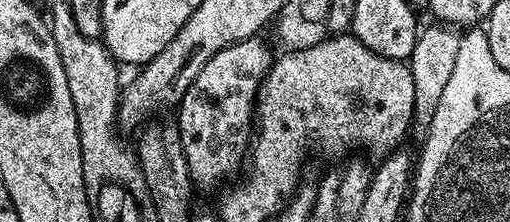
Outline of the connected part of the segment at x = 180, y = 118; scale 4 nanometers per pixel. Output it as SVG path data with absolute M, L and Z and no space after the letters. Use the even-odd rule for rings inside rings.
M261 38L241 40L219 50L195 74L195 82L183 94L175 117L194 189L213 188L223 183L240 166L241 159L243 164L255 124L257 91L273 67L274 59L274 53L269 53Z

